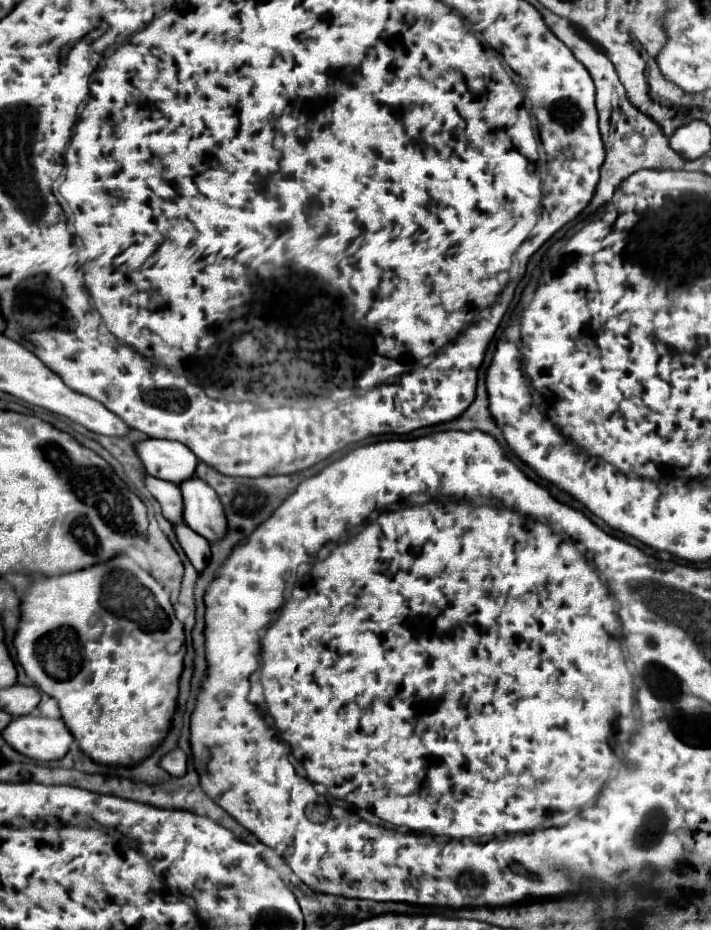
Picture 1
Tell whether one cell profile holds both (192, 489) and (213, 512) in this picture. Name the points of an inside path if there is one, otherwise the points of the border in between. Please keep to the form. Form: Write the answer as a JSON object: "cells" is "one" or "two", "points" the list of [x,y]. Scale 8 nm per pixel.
{"cells":"one","points":[[205,498]]}

